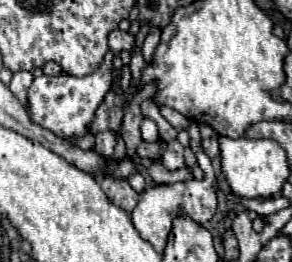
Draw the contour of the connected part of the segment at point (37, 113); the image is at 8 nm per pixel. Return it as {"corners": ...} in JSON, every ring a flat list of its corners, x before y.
{"corners":[[112,30,108,36,108,54,102,62,102,66,94,72,88,74,84,78,76,78,70,76,66,72,62,72,60,76,40,76,32,82,30,90,28,90,28,100,30,100,30,108,28,114,32,118,32,122,40,124,42,128,52,130,56,136,64,138,64,136,84,136,88,124,94,118,94,110,100,106,100,102,104,100,106,92,110,90,112,84,112,54,114,52,122,52,122,50,132,50,134,46,134,36,130,36,128,32,120,32,120,30]]}

